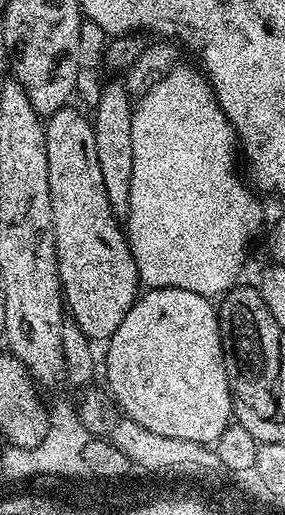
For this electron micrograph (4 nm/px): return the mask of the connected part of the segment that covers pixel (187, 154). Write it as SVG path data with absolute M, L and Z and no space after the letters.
M176 66L171 72L166 73L160 81L156 82L149 91L138 97L133 108L133 176L129 186L129 214L125 218L125 231L131 245L131 256L137 262L139 282L144 289L193 290L193 294L219 298L240 279L240 277L238 278L239 271L242 270L243 263L247 260L247 247L250 246L251 239L258 234L259 227L263 224L263 208L259 205L258 198L260 199L260 197L250 187L247 189L239 181L239 176L235 173L235 152L237 156L235 127L231 125L229 118L223 113L223 108L217 102L211 84L198 67Z

